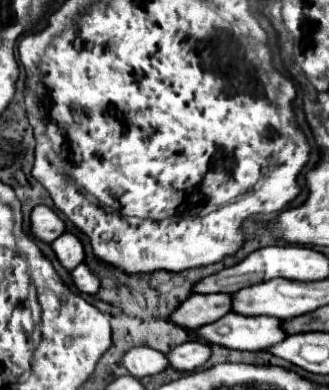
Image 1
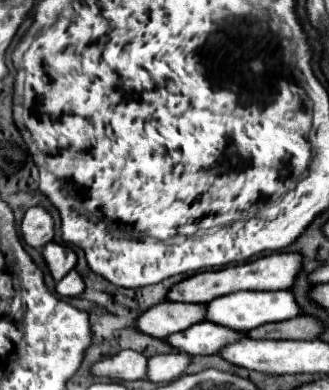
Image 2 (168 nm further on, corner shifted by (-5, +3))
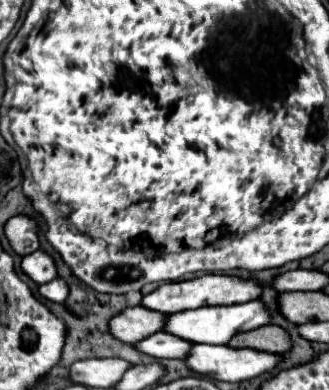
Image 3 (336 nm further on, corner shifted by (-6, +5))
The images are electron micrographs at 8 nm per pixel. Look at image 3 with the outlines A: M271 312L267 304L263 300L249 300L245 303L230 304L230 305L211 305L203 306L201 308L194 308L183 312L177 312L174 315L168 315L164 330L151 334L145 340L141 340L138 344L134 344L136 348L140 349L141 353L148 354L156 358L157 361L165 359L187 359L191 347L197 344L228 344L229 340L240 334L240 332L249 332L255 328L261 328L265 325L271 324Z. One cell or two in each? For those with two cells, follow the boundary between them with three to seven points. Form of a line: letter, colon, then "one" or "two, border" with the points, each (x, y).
A: two, border (163, 330), (180, 338), (188, 339), (194, 344)

